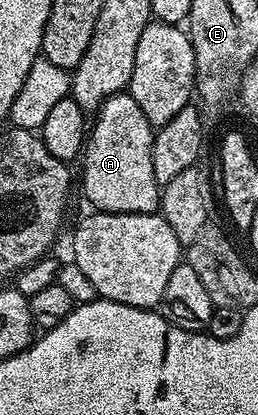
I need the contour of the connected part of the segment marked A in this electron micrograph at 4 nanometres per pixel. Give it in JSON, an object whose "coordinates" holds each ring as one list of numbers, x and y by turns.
{"coordinates":[[129,93,109,97,94,112,81,156,83,195,95,211,155,213,161,185,153,177,153,128]]}

